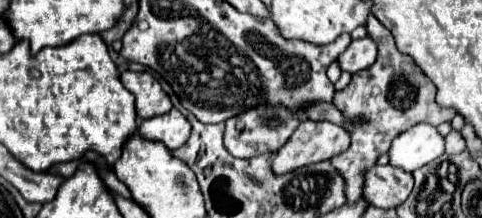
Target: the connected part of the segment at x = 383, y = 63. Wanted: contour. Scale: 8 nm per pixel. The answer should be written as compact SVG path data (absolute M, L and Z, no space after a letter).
M376 16L368 18L368 36L378 44L378 58L372 66L356 72L346 86L346 90L340 90L334 94L334 104L340 106L344 116L348 118L362 118L362 126L346 126L352 136L352 144L342 154L334 156L334 168L342 170L346 174L346 196L348 202L356 202L362 196L362 176L368 168L372 168L378 160L378 156L388 154L388 148L392 140L402 134L404 130L412 128L414 124L428 122L432 126L438 126L440 122L452 120L456 116L454 108L442 108L438 106L436 98L436 86L430 82L426 74L414 64L414 60L408 54L402 54L396 48L394 36L386 26L378 22Z

